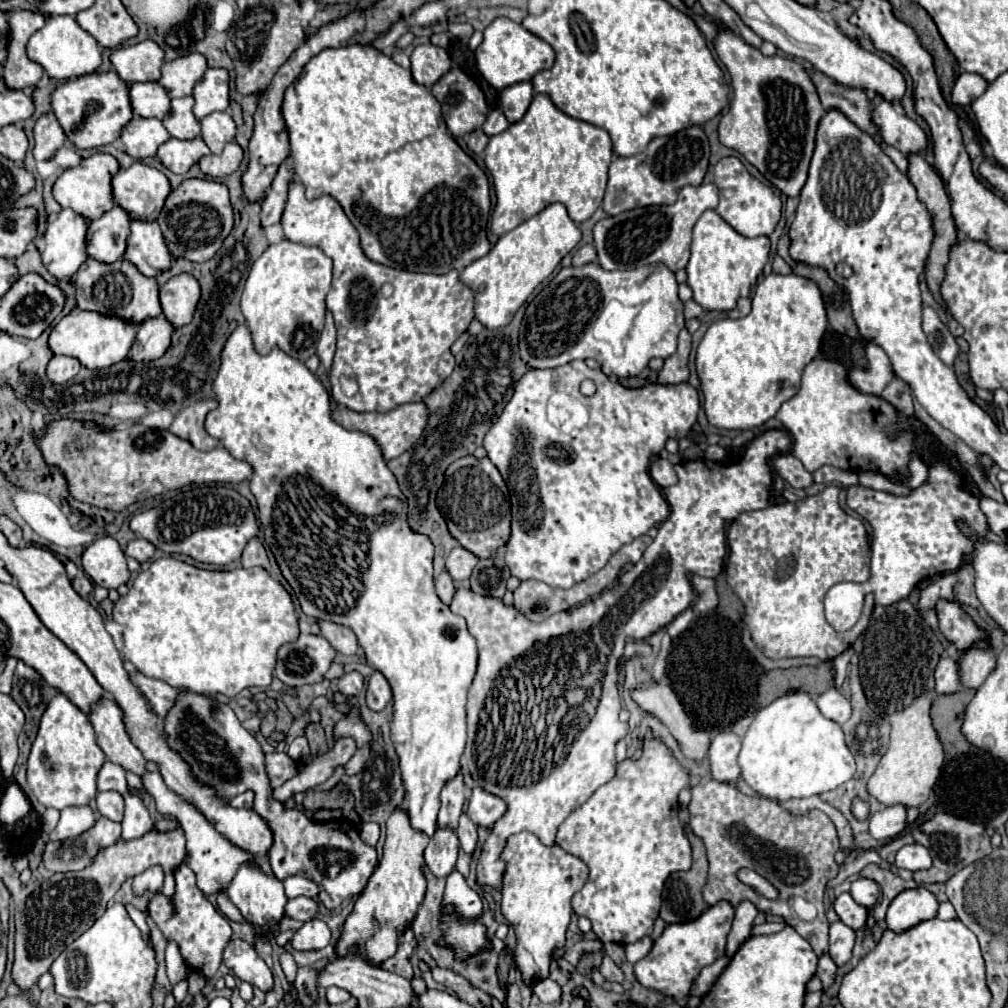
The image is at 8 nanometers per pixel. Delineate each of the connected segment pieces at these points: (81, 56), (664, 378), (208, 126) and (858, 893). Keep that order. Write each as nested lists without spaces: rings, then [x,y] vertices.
[[[55,15],[45,21],[45,27],[31,35],[27,43],[27,55],[29,59],[41,63],[45,73],[53,79],[67,81],[73,77],[81,77],[87,73],[95,73],[101,65],[101,49],[91,33],[81,29],[75,21],[75,17],[69,15]]]
[[[683,329],[679,333],[679,345],[677,345],[677,351],[665,359],[665,365],[663,369],[659,371],[659,383],[667,385],[675,385],[675,383],[685,383],[689,379],[689,367],[687,367],[687,361],[689,361],[689,353],[691,353],[691,335],[687,329]]]
[[[213,113],[201,121],[201,137],[211,153],[221,153],[223,147],[235,139],[237,125],[229,113]]]
[[[859,877],[859,879],[855,879],[853,881],[853,885],[851,885],[851,895],[853,895],[853,899],[859,903],[859,905],[863,905],[863,907],[873,907],[875,903],[877,903],[877,899],[879,899],[879,885],[877,885],[877,881],[873,881],[873,879],[865,879],[865,877]]]

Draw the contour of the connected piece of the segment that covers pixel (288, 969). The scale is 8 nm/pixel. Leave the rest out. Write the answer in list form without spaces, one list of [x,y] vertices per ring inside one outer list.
[[[283,953],[283,955],[281,955],[281,967],[283,967],[283,971],[285,971],[285,975],[287,975],[289,983],[291,983],[291,993],[295,993],[295,991],[293,991],[293,977],[295,977],[297,965],[295,965],[295,961],[293,961],[293,957],[291,957],[289,953]]]

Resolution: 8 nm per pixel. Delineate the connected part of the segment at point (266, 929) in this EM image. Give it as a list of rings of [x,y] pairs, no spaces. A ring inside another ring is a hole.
[[[241,867],[241,871],[237,871],[233,883],[229,885],[227,895],[233,901],[233,905],[241,911],[245,921],[249,921],[257,929],[259,939],[269,941],[277,933],[279,923],[285,917],[285,905],[289,901],[289,897],[285,895],[283,883],[277,877],[269,877],[257,867]]]

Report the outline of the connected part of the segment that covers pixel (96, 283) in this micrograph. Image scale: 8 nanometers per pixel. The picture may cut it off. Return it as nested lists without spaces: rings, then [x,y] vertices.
[[[87,259],[81,269],[71,277],[77,285],[77,307],[87,311],[97,311],[109,317],[121,317],[129,323],[143,323],[149,317],[161,315],[161,303],[157,303],[159,285],[155,279],[145,277],[139,269],[127,259],[119,259],[111,265],[99,263],[95,259]]]

